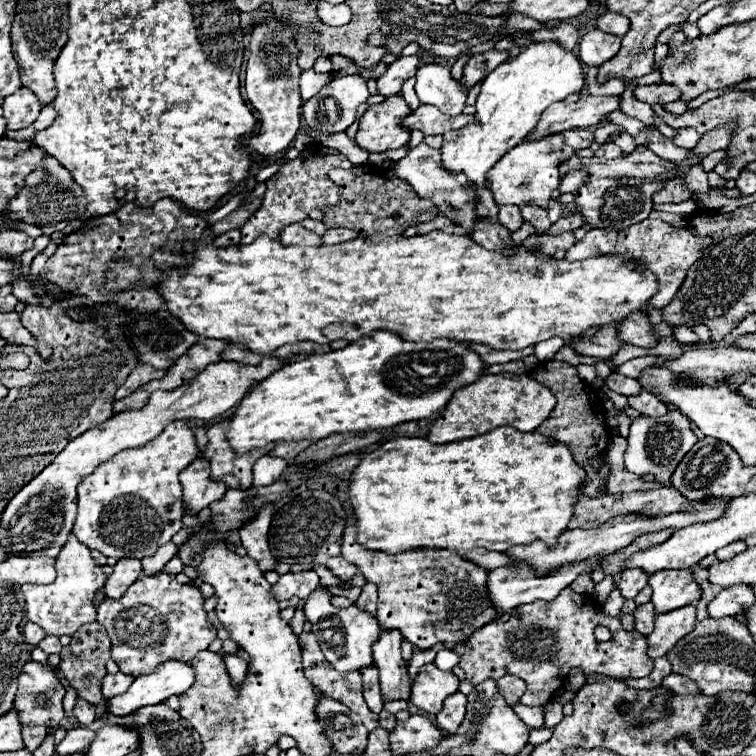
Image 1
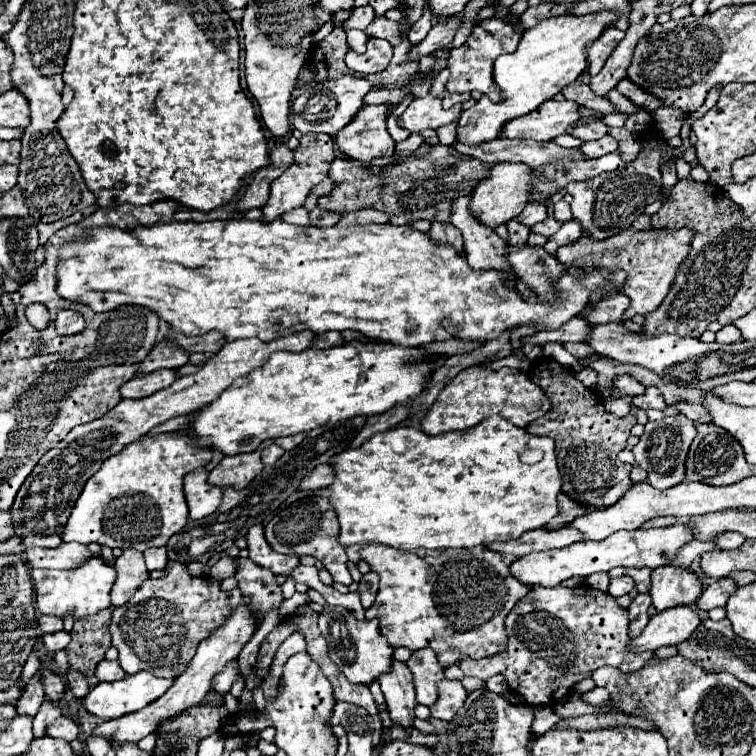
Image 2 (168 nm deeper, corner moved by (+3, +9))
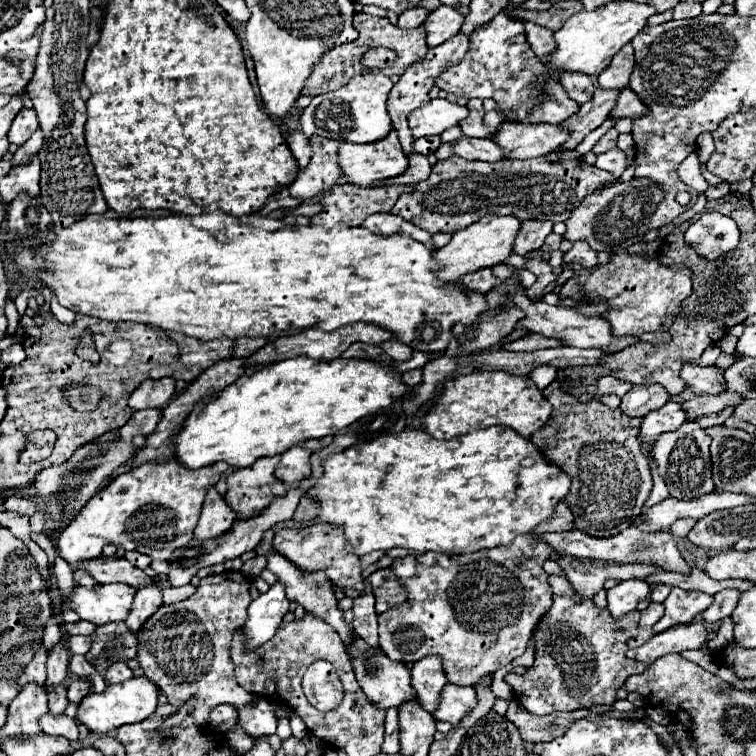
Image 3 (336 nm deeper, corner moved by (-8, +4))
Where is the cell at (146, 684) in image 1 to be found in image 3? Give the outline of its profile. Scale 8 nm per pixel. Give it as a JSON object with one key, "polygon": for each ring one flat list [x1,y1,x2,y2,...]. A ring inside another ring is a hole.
{"polygon":[[134,677,124,683,108,685,102,693,88,693,78,707,78,719,90,731,106,735,124,723,144,721,156,711,156,707,158,707,158,687,148,677]]}

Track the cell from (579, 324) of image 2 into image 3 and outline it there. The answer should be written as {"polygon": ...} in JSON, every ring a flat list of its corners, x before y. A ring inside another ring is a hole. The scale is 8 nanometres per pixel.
{"polygon":[[528,335,528,337,522,337,518,341,512,341,508,345,504,345,504,349,508,351,536,351,536,349,548,349,548,347,562,347,564,343,556,341,556,339,548,339,544,335]]}

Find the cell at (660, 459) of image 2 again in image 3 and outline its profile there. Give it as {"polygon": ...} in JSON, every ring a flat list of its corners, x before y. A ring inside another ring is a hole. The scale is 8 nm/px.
{"polygon":[[686,421,676,431,666,431,666,435,660,435,660,439,656,439,652,449,652,461,656,463,656,469,664,479,672,497,688,501,714,491,708,447,710,447,710,437,704,433,700,425,692,421]]}

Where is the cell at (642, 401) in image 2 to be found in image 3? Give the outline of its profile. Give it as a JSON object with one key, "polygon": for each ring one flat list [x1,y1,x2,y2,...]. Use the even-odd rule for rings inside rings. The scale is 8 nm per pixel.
{"polygon":[[668,401,662,409,652,411,652,415,644,417,640,439,642,439,642,443,648,443,652,449,652,445,660,433,672,431,672,429,680,427,684,421,686,421,686,415,684,415,682,405,676,401]]}

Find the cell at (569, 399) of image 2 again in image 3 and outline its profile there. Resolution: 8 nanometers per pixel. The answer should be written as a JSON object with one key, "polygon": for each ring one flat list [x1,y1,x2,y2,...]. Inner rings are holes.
{"polygon":[[552,381,542,393,552,403,554,413,542,431,534,433,530,441,550,461,556,461,556,465,560,465,572,479,570,493,564,501,574,513,576,529,594,537,622,533,642,513,652,491,650,465,640,451,642,419,632,419,620,409,610,409,598,399,580,403,560,385,560,381]]}

